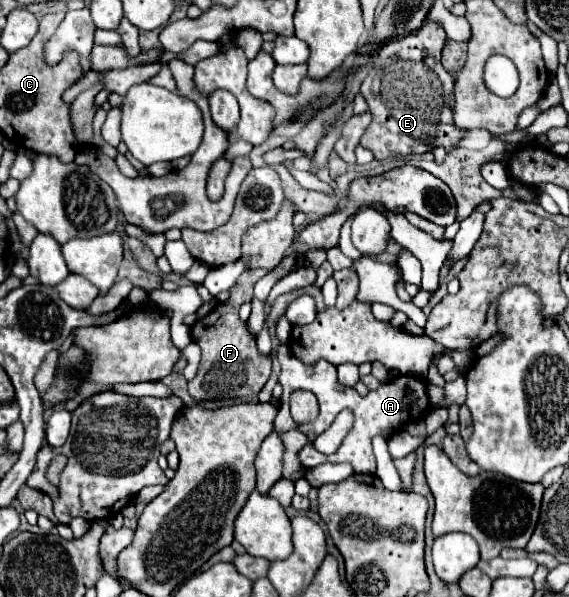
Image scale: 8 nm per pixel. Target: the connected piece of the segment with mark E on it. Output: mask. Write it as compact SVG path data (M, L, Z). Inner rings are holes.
M430 21L418 35L388 43L380 49L378 61L360 87L360 95L366 99L372 115L372 123L366 127L360 145L370 149L376 159L426 153L436 145L452 147L466 133L456 129L450 121L454 107L454 79L440 63L444 43L444 27ZM444 119L448 119L448 123L444 123Z

